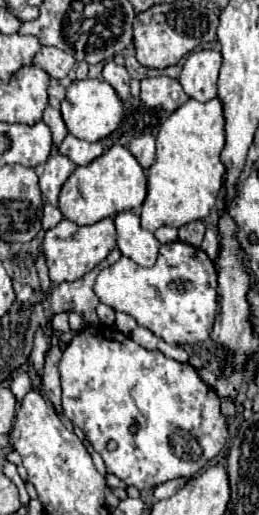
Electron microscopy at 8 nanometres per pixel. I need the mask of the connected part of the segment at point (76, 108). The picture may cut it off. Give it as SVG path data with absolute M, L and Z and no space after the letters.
M86 78L82 82L72 82L66 92L66 98L62 100L62 118L68 126L68 132L86 142L98 142L108 134L112 134L120 126L122 114L124 110L118 94L104 80Z

